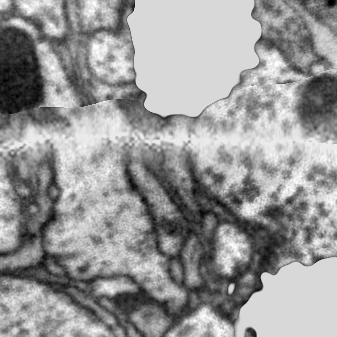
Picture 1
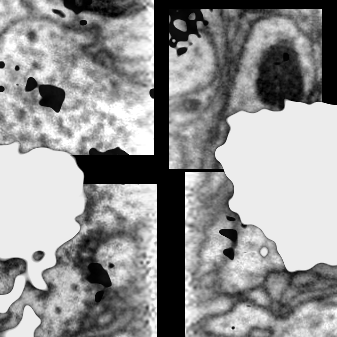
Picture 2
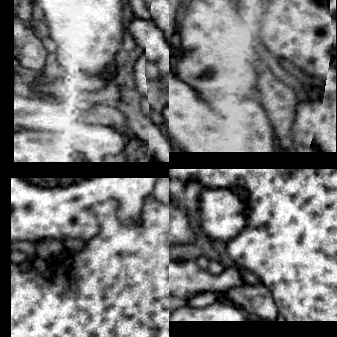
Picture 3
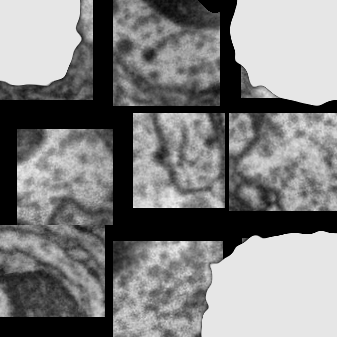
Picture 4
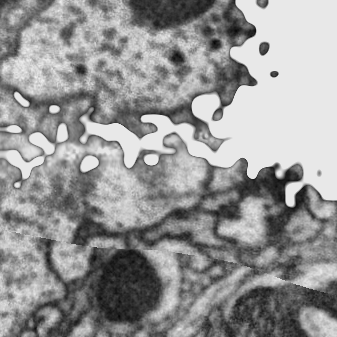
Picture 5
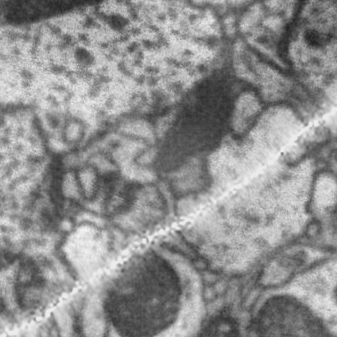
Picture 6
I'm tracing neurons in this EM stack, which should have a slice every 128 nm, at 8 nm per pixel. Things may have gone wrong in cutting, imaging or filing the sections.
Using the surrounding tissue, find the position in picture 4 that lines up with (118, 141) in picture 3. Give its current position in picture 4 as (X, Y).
(98, 286)

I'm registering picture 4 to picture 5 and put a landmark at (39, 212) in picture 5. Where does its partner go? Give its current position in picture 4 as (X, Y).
(187, 336)

